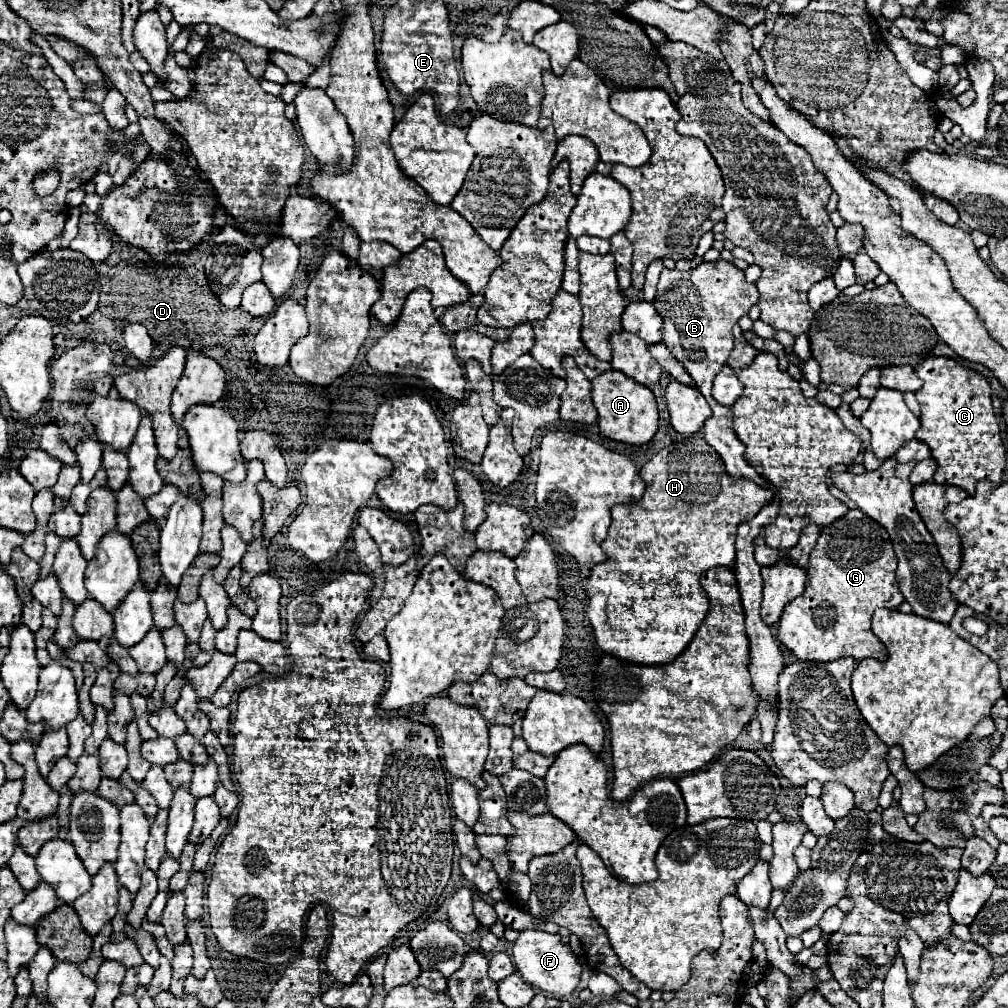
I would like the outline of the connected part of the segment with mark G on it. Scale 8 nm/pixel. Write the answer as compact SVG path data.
M849 510L843 518L821 530L819 540L809 556L809 582L805 584L805 594L789 602L785 606L785 614L779 622L777 638L781 644L791 650L797 660L809 660L809 662L833 662L843 656L851 656L857 662L865 658L885 660L885 646L875 638L871 632L871 616L877 608L899 608L903 602L903 594L897 586L895 578L897 570L897 556L893 552L889 534L883 530L881 524L871 520L861 510Z

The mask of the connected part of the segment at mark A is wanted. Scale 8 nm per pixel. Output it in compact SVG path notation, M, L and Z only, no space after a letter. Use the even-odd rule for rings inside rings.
M617 370L599 374L593 380L591 398L599 412L599 430L603 436L625 444L637 444L637 446L647 444L655 436L657 420L659 420L655 396L647 386L641 386L627 374L621 374Z

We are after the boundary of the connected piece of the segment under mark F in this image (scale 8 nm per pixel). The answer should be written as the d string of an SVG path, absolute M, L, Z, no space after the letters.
M533 918L533 920L535 920L533 926L527 926L525 930L521 930L519 938L513 944L513 962L521 972L521 978L533 988L545 994L551 994L555 998L569 996L577 988L583 966L577 962L577 956L573 954L571 946L563 944L561 936L553 936L541 930L541 924L543 924L541 918Z

